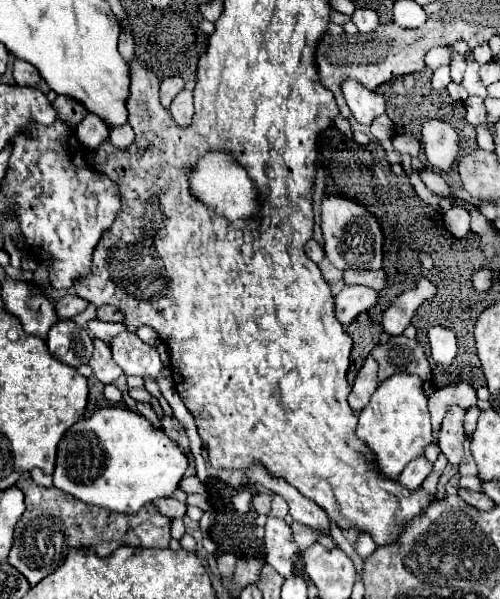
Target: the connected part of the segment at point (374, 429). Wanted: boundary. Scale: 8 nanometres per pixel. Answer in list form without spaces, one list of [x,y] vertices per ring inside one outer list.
[[[408,374],[384,380],[372,394],[368,406],[360,412],[356,436],[374,452],[378,472],[390,480],[396,480],[402,474],[404,466],[422,456],[424,448],[434,442],[422,380]]]

